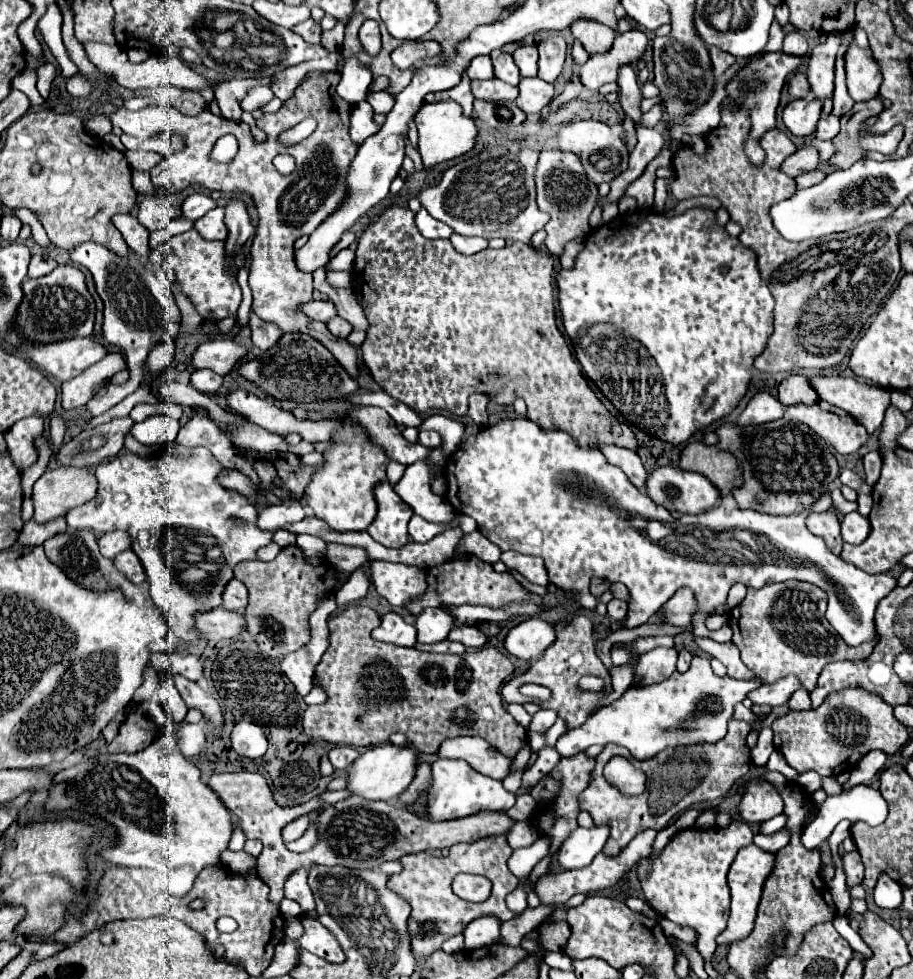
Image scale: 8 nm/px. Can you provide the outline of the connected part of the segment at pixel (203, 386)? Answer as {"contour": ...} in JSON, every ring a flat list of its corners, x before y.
{"contour":[[195,370,191,374,191,386,201,394,217,394,221,384,223,384,223,378,213,370]]}

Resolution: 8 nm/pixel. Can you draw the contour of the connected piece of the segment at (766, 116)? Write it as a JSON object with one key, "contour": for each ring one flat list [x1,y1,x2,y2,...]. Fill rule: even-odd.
{"contour":[[771,52,771,54,765,54,763,58,755,60,755,62,749,62,747,66,743,66,739,70,739,74,735,76,735,80,731,82,731,96,733,98,739,98,739,104,747,110,751,110,751,116,753,116,753,128,751,128,751,134,749,134,749,142,745,144,745,154,751,158,753,164,761,166,763,164,763,158,765,158,765,152,761,150,761,146,757,144,757,140,771,128,775,128,775,110,777,110,777,104,779,104,779,96,781,96,781,88,785,84,785,78,789,74,793,74,799,66,801,66,801,58,799,56,791,56,791,54,785,54,785,52]]}

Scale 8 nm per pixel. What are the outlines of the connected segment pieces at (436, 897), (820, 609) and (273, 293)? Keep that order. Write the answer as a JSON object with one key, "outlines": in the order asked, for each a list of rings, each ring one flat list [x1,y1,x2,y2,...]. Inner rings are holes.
{"outlines":[[[499,834,499,836,481,838,473,844,451,846,447,856,435,858,429,852,421,852,421,854,411,854,411,856,405,856,399,860,403,864,403,872,391,876,389,888,393,892,397,892,399,896,403,896,405,900,409,900,409,904,413,908,411,918,409,918,409,934,411,934,413,954,417,960,425,960,427,956,431,956,435,950,441,948,441,944,447,938,461,934,465,930,465,926,475,918,495,916,499,922,515,918,515,914,505,904,507,894,513,892,519,884,517,876,511,874,511,870,507,868,507,860,509,860,511,852,513,850,507,842,507,836],[459,872,479,874,479,876,489,878,493,882,493,892,491,892,489,900,485,900,483,904,473,904,473,902,465,902,465,900,457,898,451,890,451,882,453,882,453,876,457,876]],[[799,580,769,584,763,588,747,588,745,600,735,608,733,644,741,652,743,664,763,682,775,682,787,674,795,674,805,690,813,690,821,670,837,660,865,660,875,648,875,642,847,646,843,638,825,620,827,594,825,590]],[[307,72,305,80,297,86,295,94,283,102,283,106,279,108,279,112,275,114,263,114,259,120,255,120,255,124,259,128,263,128,269,134,269,140,265,144,255,144,249,132,249,124,245,122,233,122,233,120,225,120,221,116,211,114,209,110,203,110,197,116,185,116,181,114,175,106,149,106,137,112,125,110,125,108,117,108,109,120,113,126,119,126,125,134,133,134,133,136,155,136,167,128,179,130,181,134,185,134,187,138,187,146,183,152,175,154,175,156,165,156,153,170,151,170,151,180,153,186,157,190,169,190,171,186,175,186,175,190,185,190,193,184,199,184,207,190,219,190,219,192,227,192,227,194,235,194,235,192,249,192,255,200,257,212,259,212,259,224,257,224,257,232,253,238,253,246,251,246,251,268,249,268,249,286,253,290,253,312,265,320,265,322,273,322,277,324,283,332,291,332,291,334,309,334,311,338,317,338,317,342,325,344,327,350,337,358,337,362,353,376,357,378,357,350,343,338,335,338,327,326,323,322,315,322,309,320,303,312,301,312,301,304,311,300,313,294,313,278,311,274,303,274,301,270,297,270,295,260,293,260,293,244,299,236,303,234,313,234,313,230,325,220,325,216,333,214,333,210,337,210,337,206,345,200,345,170,349,170,349,162,353,160,353,154,357,154,357,144,351,140,349,136,349,118,353,112,353,104,337,98,337,72],[305,118,315,118,317,120,317,130,301,140,299,144,283,144,279,140,279,134,293,128,295,124,299,124],[225,134,233,134,237,138,239,150,235,154,235,158,227,164,219,164,211,160,211,144,215,144,221,136],[277,154,291,154,295,158,295,170,289,176,283,176,281,172,277,172,277,168,273,166,273,158]]]}

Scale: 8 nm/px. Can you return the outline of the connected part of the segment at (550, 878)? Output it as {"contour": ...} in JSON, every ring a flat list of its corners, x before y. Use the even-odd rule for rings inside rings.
{"contour":[[646,829,637,834,629,846,623,848,623,852,619,856,606,856,603,852,597,854,597,858,581,870,569,870,569,872,557,872,557,874,547,874,545,878,539,878,535,892,541,900,541,904,557,904,557,902,567,902,571,896,579,894,579,892,599,892,605,888,615,886,635,864,642,858,648,857,651,854,652,845,657,836,657,831],[621,876,621,878,619,878]]}

